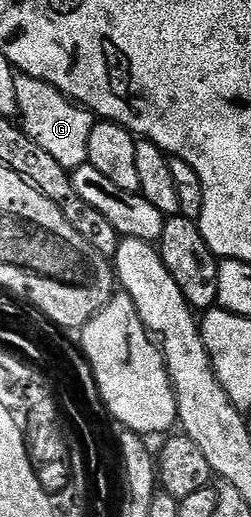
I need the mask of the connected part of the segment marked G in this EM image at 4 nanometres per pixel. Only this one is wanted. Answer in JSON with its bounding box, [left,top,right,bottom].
[16,73,98,171]

